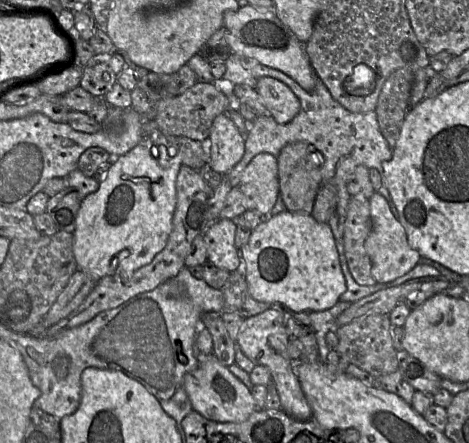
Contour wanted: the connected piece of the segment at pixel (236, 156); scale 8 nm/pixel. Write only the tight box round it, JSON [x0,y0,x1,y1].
[209,113,245,176]

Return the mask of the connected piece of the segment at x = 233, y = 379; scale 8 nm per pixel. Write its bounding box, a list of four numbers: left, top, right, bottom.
[184,355,257,423]

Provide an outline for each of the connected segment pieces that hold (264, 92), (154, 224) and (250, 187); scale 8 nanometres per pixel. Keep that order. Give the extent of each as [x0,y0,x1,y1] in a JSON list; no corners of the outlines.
[[255,77,300,123],[73,140,181,281],[239,153,280,213]]

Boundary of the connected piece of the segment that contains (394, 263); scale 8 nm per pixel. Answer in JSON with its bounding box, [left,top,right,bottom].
[365,192,422,283]

